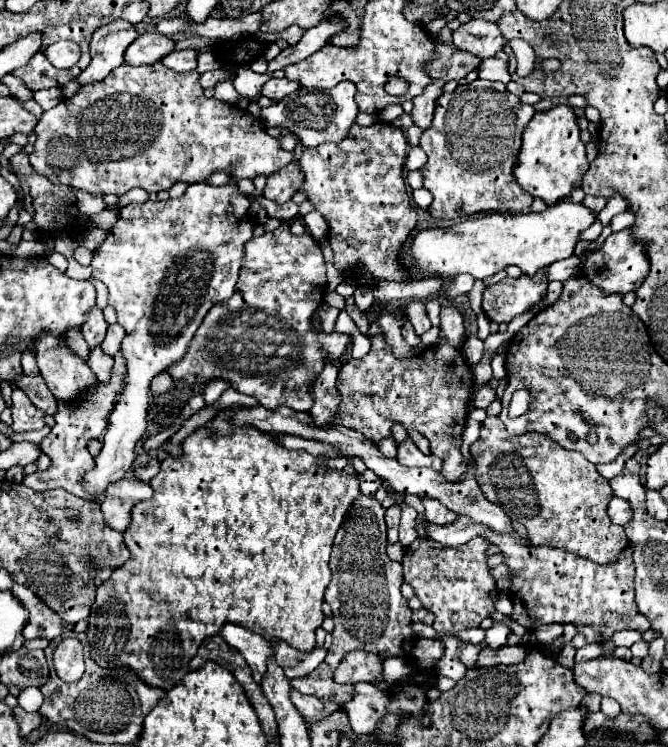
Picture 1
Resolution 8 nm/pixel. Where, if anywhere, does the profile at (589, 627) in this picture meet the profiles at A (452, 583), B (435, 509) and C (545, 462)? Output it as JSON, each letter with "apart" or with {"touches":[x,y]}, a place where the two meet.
{"A":{"touches":[463,543]},"B":{"touches":[440,524]},"C":{"touches":[581,555]}}

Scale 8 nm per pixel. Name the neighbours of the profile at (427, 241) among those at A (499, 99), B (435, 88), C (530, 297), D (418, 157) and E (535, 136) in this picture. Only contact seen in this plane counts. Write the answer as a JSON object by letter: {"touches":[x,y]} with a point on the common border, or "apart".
{"A":{"touches":[507,212]},"B":"apart","C":{"touches":[535,273]},"D":"apart","E":{"touches":[559,201]}}

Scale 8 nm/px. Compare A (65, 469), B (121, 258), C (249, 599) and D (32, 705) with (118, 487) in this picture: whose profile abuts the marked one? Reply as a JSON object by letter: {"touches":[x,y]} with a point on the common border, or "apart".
{"A":"apart","B":{"touches":[111,483]},"C":{"touches":[152,494]},"D":"apart"}

